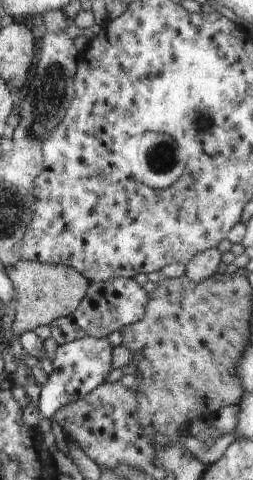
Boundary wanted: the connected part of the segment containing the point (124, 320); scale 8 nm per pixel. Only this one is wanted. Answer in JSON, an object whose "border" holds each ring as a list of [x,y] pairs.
{"border":[[[113,277],[105,282],[93,281],[72,313],[48,324],[51,337],[59,345],[85,337],[106,338],[111,332],[140,321],[144,317],[148,298],[143,287],[132,278]]]}

